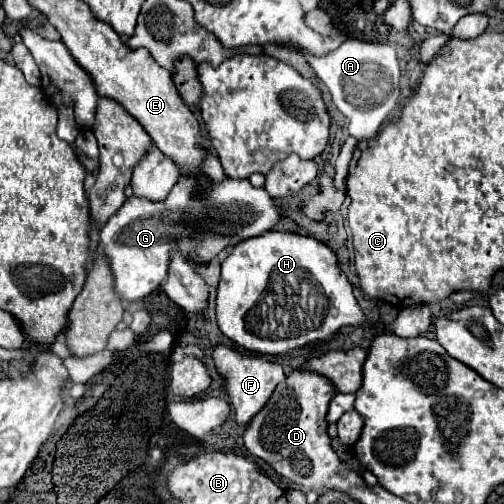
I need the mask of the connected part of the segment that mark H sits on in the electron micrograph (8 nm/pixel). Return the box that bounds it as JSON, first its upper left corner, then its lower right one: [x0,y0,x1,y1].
[216,230,368,354]

